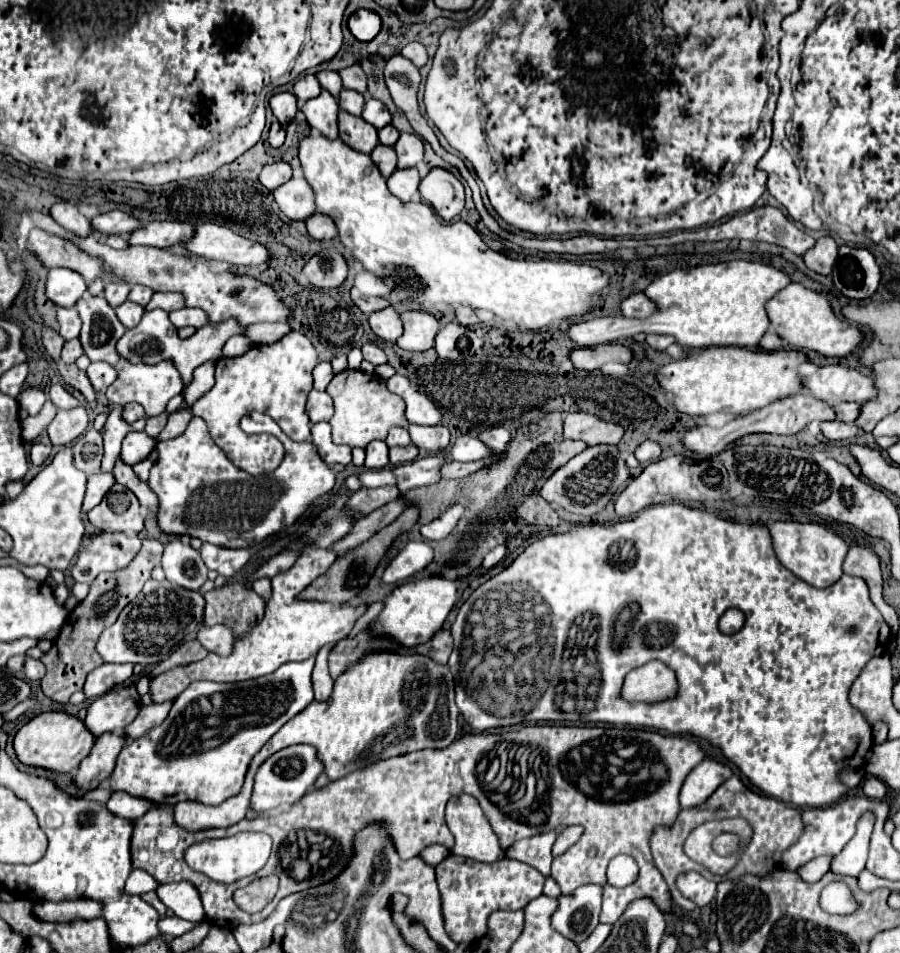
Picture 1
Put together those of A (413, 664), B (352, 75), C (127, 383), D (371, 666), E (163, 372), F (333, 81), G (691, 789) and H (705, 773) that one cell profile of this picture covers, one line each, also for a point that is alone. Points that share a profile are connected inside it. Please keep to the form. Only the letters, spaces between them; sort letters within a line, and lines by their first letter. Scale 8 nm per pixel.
A D
B
C E
F
G H

